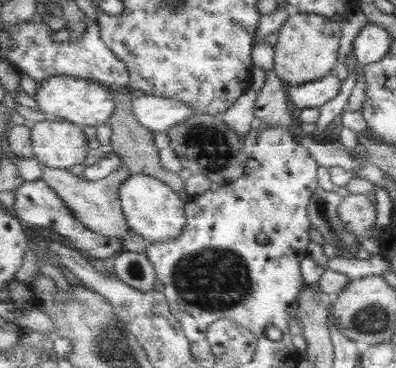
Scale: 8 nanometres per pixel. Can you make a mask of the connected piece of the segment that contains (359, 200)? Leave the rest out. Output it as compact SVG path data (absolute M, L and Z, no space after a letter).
M351 193L343 198L339 215L347 223L347 229L358 237L364 237L377 220L377 206L369 196Z

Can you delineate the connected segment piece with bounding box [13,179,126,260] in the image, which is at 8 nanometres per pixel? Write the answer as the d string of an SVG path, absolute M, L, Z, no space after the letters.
M43 179L24 182L24 184L14 191L15 203L13 208L16 212L16 216L27 226L45 228L50 230L52 235L58 235L65 240L69 240L71 244L83 252L90 259L105 259L109 257L118 256L123 251L126 251L124 240L122 238L108 238L95 232L89 227L85 226L85 223L81 222L79 218L75 216L75 213L69 209L69 205L65 203L65 200L61 198L51 189L51 186L44 182Z

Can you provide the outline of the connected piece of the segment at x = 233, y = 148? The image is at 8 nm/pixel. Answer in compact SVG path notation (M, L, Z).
M198 114L194 118L176 125L168 132L173 148L183 160L183 167L193 174L206 175L211 182L220 185L232 184L245 173L249 150L244 140L227 127L219 116Z

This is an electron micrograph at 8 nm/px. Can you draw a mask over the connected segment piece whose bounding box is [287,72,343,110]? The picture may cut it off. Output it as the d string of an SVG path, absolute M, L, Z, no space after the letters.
M331 72L324 79L312 83L290 85L287 84L290 100L295 107L303 110L309 108L319 109L329 100L333 100L343 86L343 81Z

